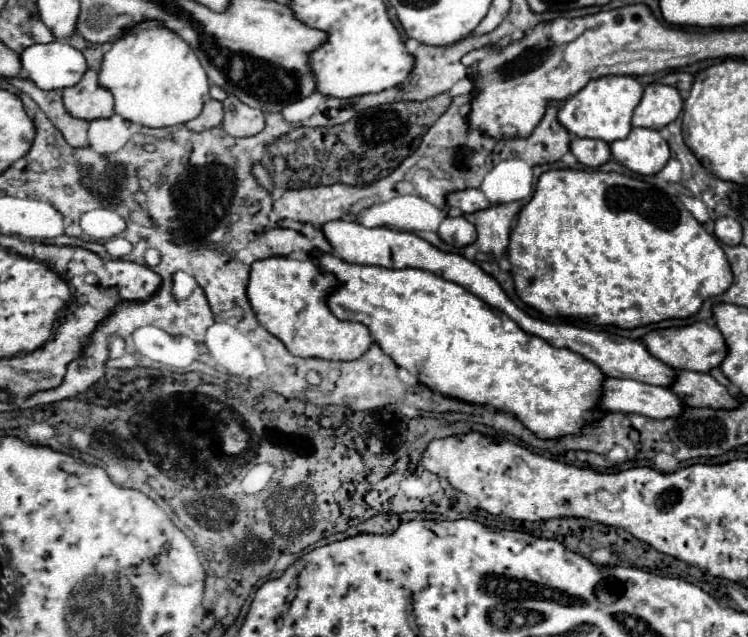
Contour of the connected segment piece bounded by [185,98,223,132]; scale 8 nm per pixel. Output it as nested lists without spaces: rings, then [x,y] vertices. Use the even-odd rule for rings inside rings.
[[[207,98],[205,106],[203,106],[203,112],[195,120],[189,120],[185,126],[193,132],[203,132],[207,128],[221,126],[221,122],[223,122],[223,104],[219,100]]]

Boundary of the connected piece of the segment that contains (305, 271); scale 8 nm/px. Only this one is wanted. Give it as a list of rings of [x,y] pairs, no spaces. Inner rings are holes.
[[[265,258],[251,266],[247,296],[257,320],[277,336],[291,354],[301,358],[323,360],[357,360],[371,344],[371,332],[365,324],[339,320],[327,308],[327,296],[339,288],[339,280],[331,272],[323,272],[313,258]]]

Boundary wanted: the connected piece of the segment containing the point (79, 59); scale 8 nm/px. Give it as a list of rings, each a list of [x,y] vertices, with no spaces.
[[[67,42],[33,44],[21,52],[25,76],[43,90],[63,90],[79,84],[87,72],[85,56]]]

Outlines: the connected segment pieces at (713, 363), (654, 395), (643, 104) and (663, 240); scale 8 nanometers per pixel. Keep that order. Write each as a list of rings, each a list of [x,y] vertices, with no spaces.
[[[695,322],[683,328],[667,328],[667,330],[653,330],[645,338],[647,350],[661,358],[667,366],[675,370],[691,370],[691,372],[711,372],[713,368],[721,366],[721,362],[727,356],[727,344],[723,340],[723,334],[713,322]]]
[[[607,378],[603,384],[603,410],[611,412],[635,412],[647,418],[663,420],[663,416],[679,416],[683,400],[669,388],[643,384],[637,380]]]
[[[649,84],[633,112],[633,126],[661,130],[677,120],[681,110],[683,102],[677,88],[665,84]]]
[[[549,170],[545,172],[535,188],[535,194],[529,204],[523,206],[523,210],[517,216],[517,222],[511,230],[509,238],[509,262],[511,262],[511,274],[515,280],[517,296],[537,312],[549,316],[549,318],[567,318],[567,320],[585,320],[591,326],[617,326],[623,330],[633,328],[645,328],[649,324],[657,324],[663,320],[685,320],[689,316],[695,316],[703,302],[711,296],[721,296],[731,286],[731,266],[727,264],[727,256],[719,242],[707,234],[707,230],[683,208],[683,202],[667,194],[665,190],[645,182],[637,180],[625,174],[617,172],[601,172],[601,170]]]

